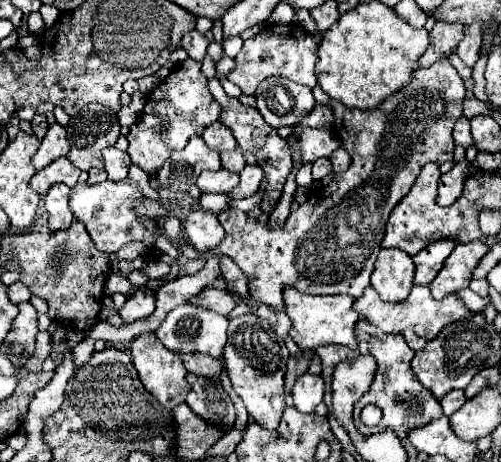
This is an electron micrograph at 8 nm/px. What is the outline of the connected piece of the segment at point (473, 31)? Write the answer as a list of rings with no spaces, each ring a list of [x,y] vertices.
[[[472,23],[464,27],[464,39],[458,45],[458,55],[466,65],[474,65],[480,57],[480,45],[482,45],[482,25]]]

